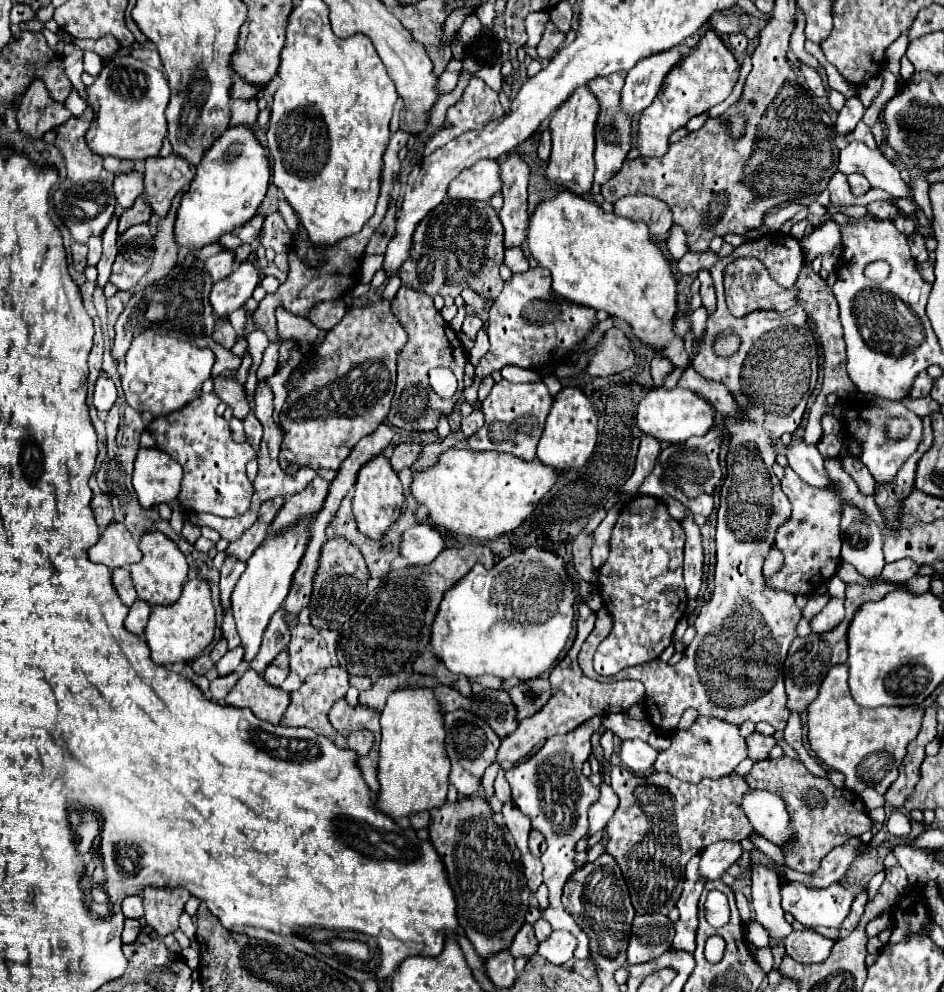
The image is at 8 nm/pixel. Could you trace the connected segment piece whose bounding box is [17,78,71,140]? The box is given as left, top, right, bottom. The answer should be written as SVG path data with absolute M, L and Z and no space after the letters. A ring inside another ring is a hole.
M33 78L19 102L17 122L21 132L35 140L41 138L45 132L57 128L59 124L67 122L69 116L71 112L61 102L49 96L45 84L39 78Z

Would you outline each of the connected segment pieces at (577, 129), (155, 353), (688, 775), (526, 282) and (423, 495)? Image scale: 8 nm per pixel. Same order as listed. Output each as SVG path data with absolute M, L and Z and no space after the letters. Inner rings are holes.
M579 86L553 114L551 118L551 136L553 136L553 150L549 158L549 166L545 176L551 182L559 182L563 188L575 192L575 194L585 194L591 190L593 182L593 172L595 172L595 162L593 162L593 152L595 152L595 122L599 118L599 100L595 94L585 86Z
M145 330L137 336L127 350L125 376L121 378L127 404L139 412L151 412L153 418L167 416L195 400L201 394L203 382L211 378L211 368L215 364L215 354L209 348L197 348L192 339L175 330L166 334ZM137 384L145 384L141 392L137 392Z
M699 716L689 730L677 730L673 734L673 744L669 750L659 752L655 760L655 770L669 772L675 778L697 784L703 778L721 778L735 770L735 766L747 758L745 738L739 736L739 726L727 724L719 718Z
M531 268L523 274L513 274L513 278L509 282L505 282L503 292L495 298L493 306L489 308L489 342L491 348L489 352L479 360L477 370L475 370L475 378L473 384L469 388L463 390L465 402L469 402L475 410L481 410L481 402L477 398L477 390L479 384L485 376L489 376L493 370L501 370L507 364L515 364L521 368L537 368L537 360L541 366L553 366L553 360L557 364L565 362L581 344L583 340L597 328L597 312L593 308L581 306L581 304L571 304L569 300L563 300L561 296L555 296L552 289L552 279L549 270L545 268Z
M449 448L433 466L415 472L411 494L417 504L429 508L429 518L435 526L453 534L485 540L513 532L529 518L555 478L557 472L539 460L523 462L511 454Z

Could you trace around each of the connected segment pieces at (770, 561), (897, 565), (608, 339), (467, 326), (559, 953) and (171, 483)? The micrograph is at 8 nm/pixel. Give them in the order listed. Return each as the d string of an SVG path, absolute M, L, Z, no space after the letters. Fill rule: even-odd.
M771 548L769 554L767 554L767 558L765 558L765 562L763 562L763 574L765 574L765 576L775 574L775 570L779 570L781 564L783 564L781 552L779 552L777 548Z
M903 558L893 564L885 564L885 568L877 576L877 580L881 580L881 582L907 582L909 578L913 578L917 574L917 568L919 568L919 564Z
M617 328L607 330L605 334L605 346L597 356L589 362L587 372L591 376L613 376L629 370L635 366L635 350L631 346L631 340Z
M471 314L471 316L467 316L465 322L463 322L463 334L465 334L469 340L475 340L477 332L481 330L481 326L483 326L483 320L481 320L477 314Z
M551 932L551 936L539 944L539 954L551 964L563 964L573 958L575 946L577 940L569 932Z
M139 448L133 488L143 508L153 508L161 502L173 502L181 490L179 464L157 448Z

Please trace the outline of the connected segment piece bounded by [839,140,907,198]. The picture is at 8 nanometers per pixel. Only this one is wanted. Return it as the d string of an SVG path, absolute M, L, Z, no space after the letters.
M853 140L841 150L839 170L843 174L859 172L869 180L873 188L881 188L897 198L907 196L907 188L899 176L899 168L893 166L881 152L869 150L863 142Z

